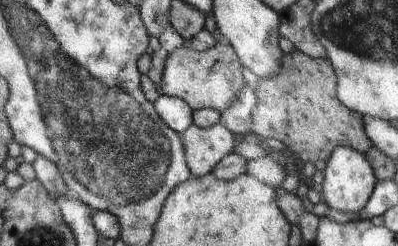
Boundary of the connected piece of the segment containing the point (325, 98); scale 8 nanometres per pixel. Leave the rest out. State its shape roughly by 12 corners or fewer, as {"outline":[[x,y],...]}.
{"outline":[[297,48],[258,78],[251,137],[299,165],[372,146],[327,57]]}

